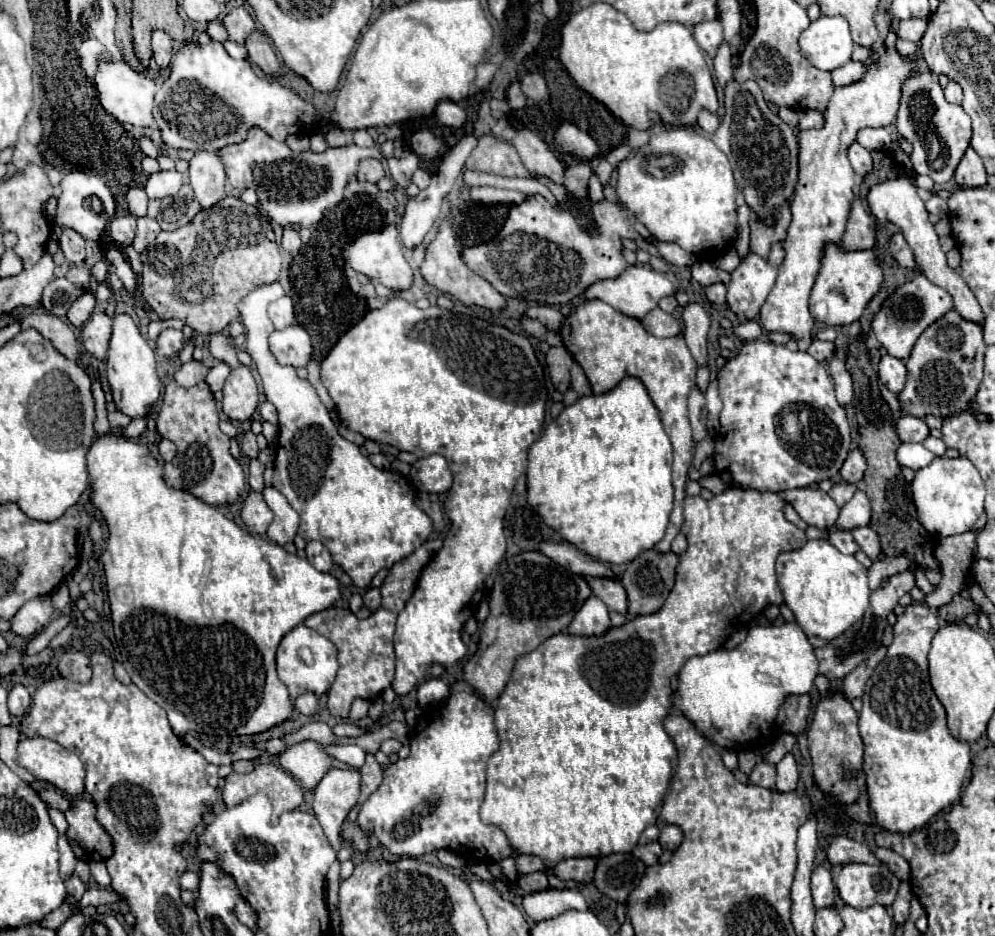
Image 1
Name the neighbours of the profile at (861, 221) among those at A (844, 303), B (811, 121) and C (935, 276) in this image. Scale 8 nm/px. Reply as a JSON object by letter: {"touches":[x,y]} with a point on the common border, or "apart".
{"A":{"touches":[853,249]},"B":"apart","C":{"touches":[871,212]}}

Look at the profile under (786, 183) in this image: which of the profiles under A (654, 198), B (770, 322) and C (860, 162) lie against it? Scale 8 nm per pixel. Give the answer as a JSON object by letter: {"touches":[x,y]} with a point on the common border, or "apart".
{"A":{"touches":[726,156]},"B":{"touches":[797,164]},"C":"apart"}

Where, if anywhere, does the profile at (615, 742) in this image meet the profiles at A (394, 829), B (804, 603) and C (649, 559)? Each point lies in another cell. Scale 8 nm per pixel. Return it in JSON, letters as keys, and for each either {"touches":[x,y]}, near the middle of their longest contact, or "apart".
{"A":{"touches":[485,785]},"B":{"touches":[775,567]},"C":{"touches":[666,597]}}

